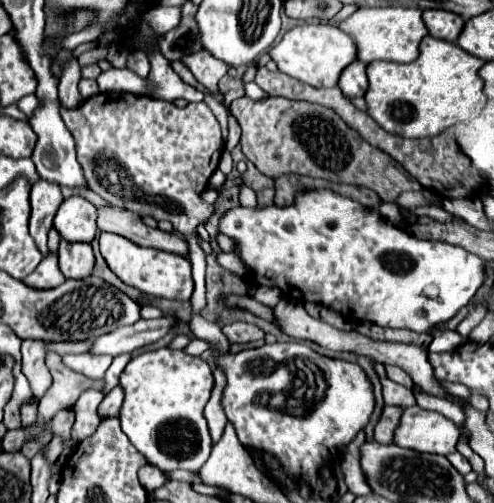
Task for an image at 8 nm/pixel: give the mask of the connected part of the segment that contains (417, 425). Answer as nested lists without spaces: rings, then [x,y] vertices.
[[[418,405],[404,409],[394,443],[420,453],[448,455],[456,449],[460,431],[442,413],[420,409]]]

